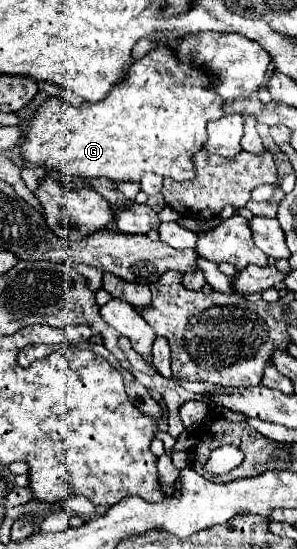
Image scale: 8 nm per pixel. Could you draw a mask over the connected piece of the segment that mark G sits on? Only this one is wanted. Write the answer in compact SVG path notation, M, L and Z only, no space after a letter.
M166 47L152 49L146 57L134 61L128 71L126 79L122 79L104 101L72 107L58 97L46 99L28 123L24 141L18 147L20 157L30 165L42 167L46 175L58 171L62 175L60 185L66 191L76 191L78 183L92 187L92 179L102 177L116 185L124 181L138 183L148 171L174 181L190 181L190 177L194 177L192 155L206 143L206 123L224 115L224 101L202 85L202 73L194 73L194 69L178 65L178 61L166 53Z

